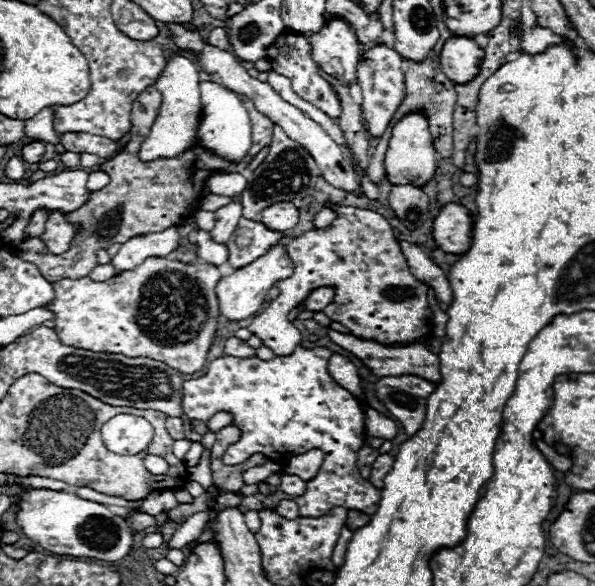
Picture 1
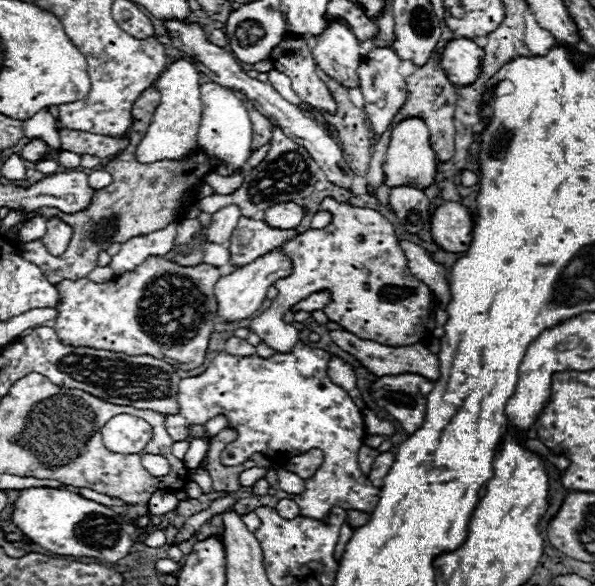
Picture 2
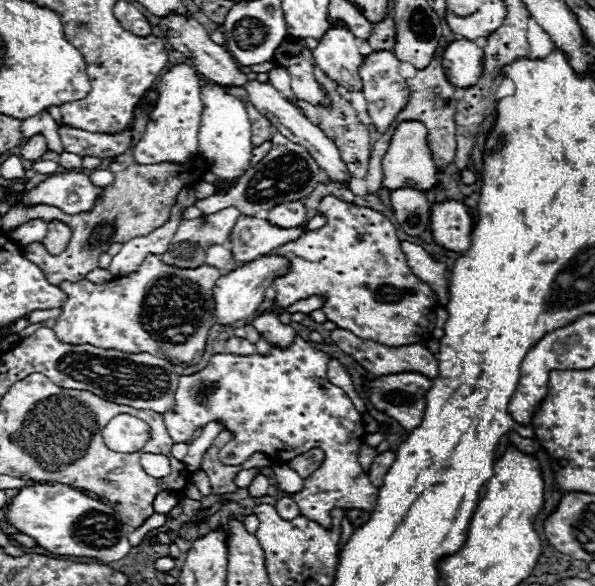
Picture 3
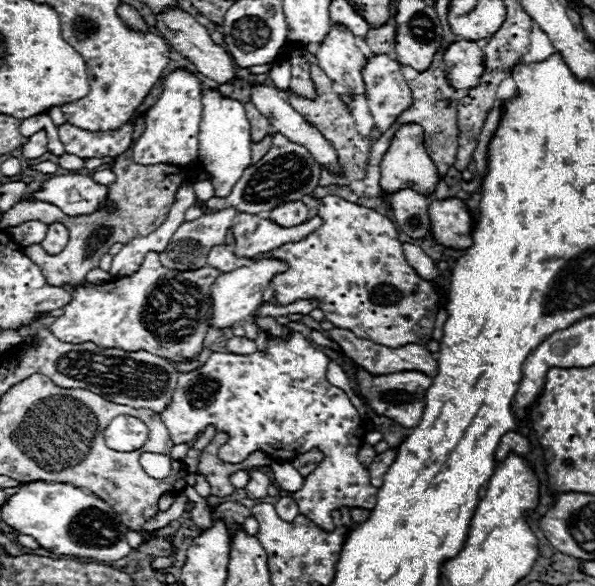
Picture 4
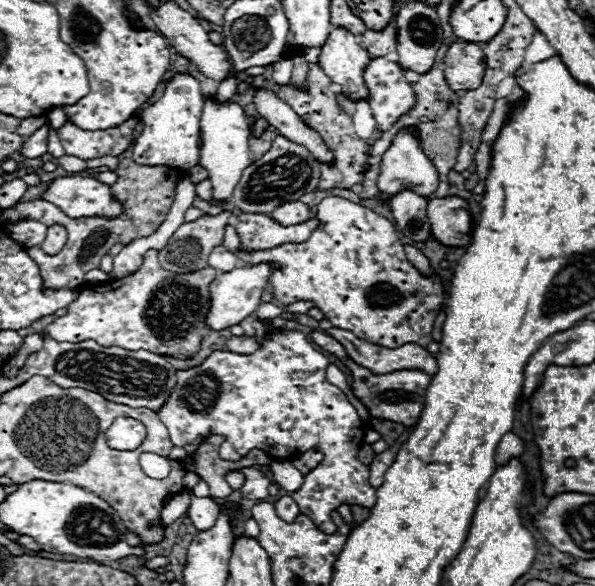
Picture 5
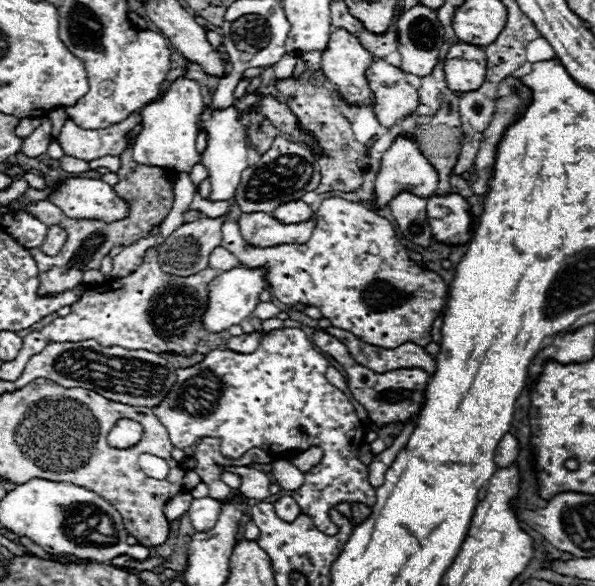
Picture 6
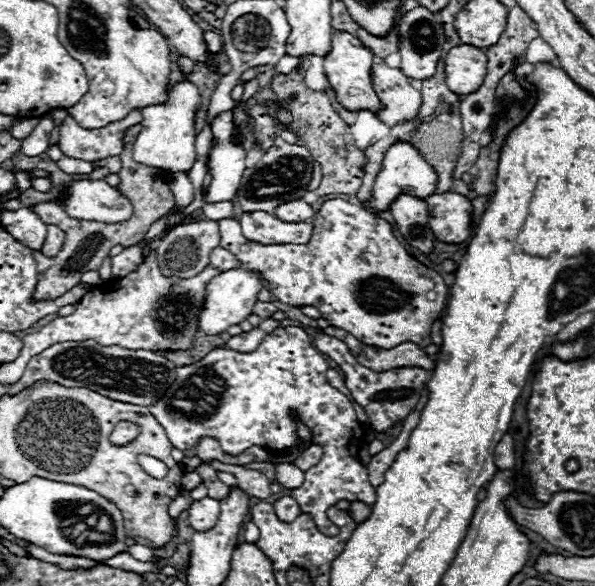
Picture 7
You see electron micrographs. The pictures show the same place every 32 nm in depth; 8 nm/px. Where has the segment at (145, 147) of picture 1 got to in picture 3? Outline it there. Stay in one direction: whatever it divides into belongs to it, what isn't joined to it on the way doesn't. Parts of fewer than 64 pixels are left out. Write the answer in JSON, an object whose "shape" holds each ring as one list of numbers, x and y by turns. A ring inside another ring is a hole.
{"shape":[[176,64,170,72,162,74,158,82,158,104,150,114,144,136,134,146,134,158,138,164,156,162,188,162,198,154,198,128,202,118,200,78,190,64]]}

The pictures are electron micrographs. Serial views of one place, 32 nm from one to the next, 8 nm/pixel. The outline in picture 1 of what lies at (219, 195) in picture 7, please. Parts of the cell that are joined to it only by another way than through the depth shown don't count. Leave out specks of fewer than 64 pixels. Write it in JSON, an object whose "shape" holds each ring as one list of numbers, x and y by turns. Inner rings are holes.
{"shape":[[200,82,200,100,202,100,202,112,204,118,198,128,198,140,212,152,222,154,224,158,232,162,240,162,248,150,250,150,250,140,252,140,252,126,248,112,238,98,236,92,216,84,216,82]]}

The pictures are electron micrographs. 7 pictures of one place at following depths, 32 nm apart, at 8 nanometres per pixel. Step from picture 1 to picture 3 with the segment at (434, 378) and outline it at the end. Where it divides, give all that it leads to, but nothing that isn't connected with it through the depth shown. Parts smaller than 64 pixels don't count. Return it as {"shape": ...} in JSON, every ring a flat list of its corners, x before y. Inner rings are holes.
{"shape":[[336,328,330,332,330,338,334,344,338,344,346,354,350,354,360,366,364,366,370,374,374,376,386,376,386,374,400,374,400,372,418,372,426,378,436,378,438,376,438,360,436,356,422,344,408,344,408,346,400,346,400,348,390,348,372,340,362,340,358,336,354,336,348,330]]}

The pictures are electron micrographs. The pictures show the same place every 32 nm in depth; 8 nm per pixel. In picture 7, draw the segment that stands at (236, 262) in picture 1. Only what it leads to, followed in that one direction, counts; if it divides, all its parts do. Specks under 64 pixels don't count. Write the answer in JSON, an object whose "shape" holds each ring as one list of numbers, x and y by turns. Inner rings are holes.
{"shape":[[244,212,238,218,238,222,240,222,240,228,242,228,242,234,250,242,258,242,258,244,306,244,310,240,310,234,312,234,312,228,314,228,312,222,304,222,304,226,300,226,298,222,288,224,288,222,282,222,268,212]]}

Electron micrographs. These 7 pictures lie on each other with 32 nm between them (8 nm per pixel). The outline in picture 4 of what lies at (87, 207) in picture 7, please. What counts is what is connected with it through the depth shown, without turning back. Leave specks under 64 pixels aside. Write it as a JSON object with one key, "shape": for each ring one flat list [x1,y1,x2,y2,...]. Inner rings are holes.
{"shape":[[62,174,48,178,30,200,50,202,68,216,92,214,106,200,106,186,96,184,90,176]]}

